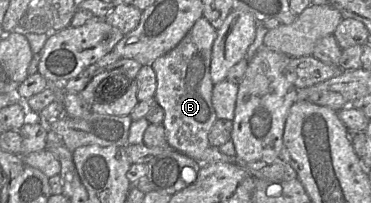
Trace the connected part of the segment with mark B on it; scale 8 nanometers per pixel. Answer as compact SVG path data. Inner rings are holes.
M202 16L180 43L152 63L157 85L156 103L164 110L162 125L167 143L177 152L200 163L211 146L208 136L218 119L212 104L213 82L210 75L212 48L217 30Z

